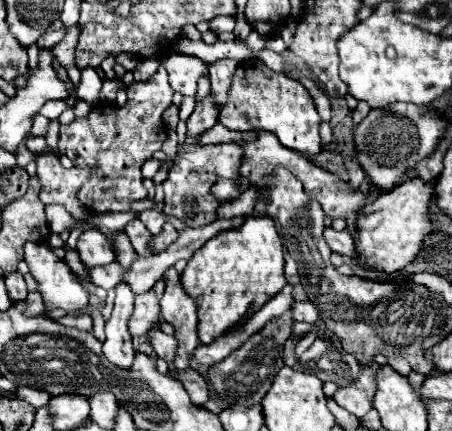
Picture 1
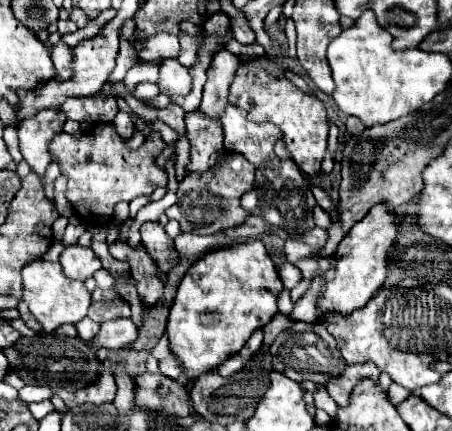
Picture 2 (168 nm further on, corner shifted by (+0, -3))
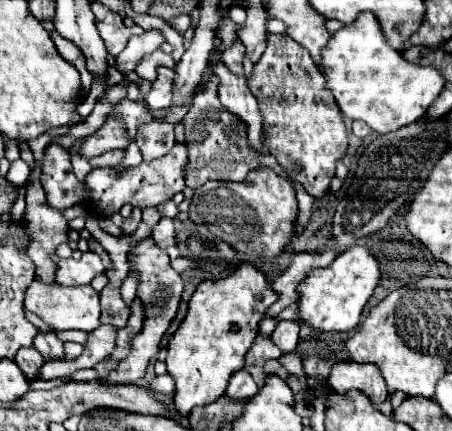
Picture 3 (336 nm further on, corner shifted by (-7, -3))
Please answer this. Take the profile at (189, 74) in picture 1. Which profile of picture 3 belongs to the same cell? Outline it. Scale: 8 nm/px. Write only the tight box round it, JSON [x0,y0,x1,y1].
[145,66,175,110]

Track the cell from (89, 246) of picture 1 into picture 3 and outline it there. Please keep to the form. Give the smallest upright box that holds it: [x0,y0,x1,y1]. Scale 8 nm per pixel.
[57,252,105,286]

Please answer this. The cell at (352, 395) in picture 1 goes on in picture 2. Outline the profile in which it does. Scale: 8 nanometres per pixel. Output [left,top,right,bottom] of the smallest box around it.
[326,362,380,406]

